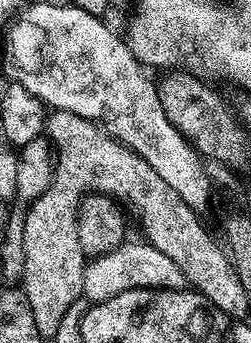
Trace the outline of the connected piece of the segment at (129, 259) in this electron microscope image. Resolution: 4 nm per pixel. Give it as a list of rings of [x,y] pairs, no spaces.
[[[140,238],[133,244],[120,244],[110,254],[91,257],[84,265],[84,296],[92,302],[109,300],[114,298],[114,294],[122,294],[126,290],[183,288],[185,284],[184,274],[174,258],[166,258],[162,250]]]

